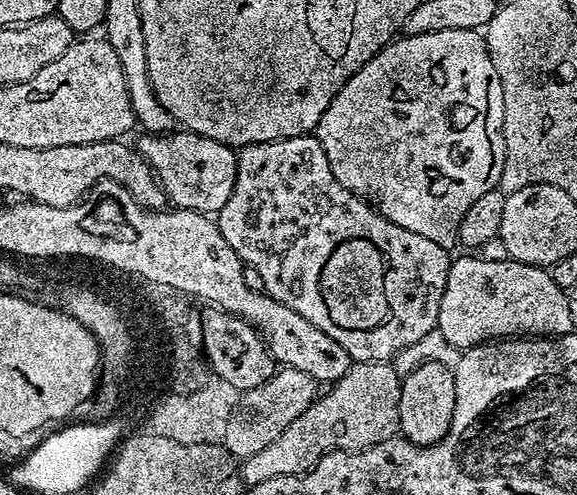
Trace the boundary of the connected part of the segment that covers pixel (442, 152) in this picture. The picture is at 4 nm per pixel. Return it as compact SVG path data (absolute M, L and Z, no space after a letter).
M448 30L398 37L383 47L371 60L367 60L367 64L360 66L345 81L343 88L339 88L331 104L327 104L327 112L323 112L315 136L327 156L327 164L331 166L335 180L339 180L343 188L347 188L352 194L369 203L377 213L391 220L391 224L399 224L399 228L407 228L407 232L415 232L418 236L427 236L427 240L435 240L435 244L440 246L456 247L459 242L457 229L463 216L467 216L467 208L471 208L471 204L475 204L475 200L479 200L483 192L491 192L501 185L505 159L503 88L495 72L495 64L489 55L489 46L476 30Z

